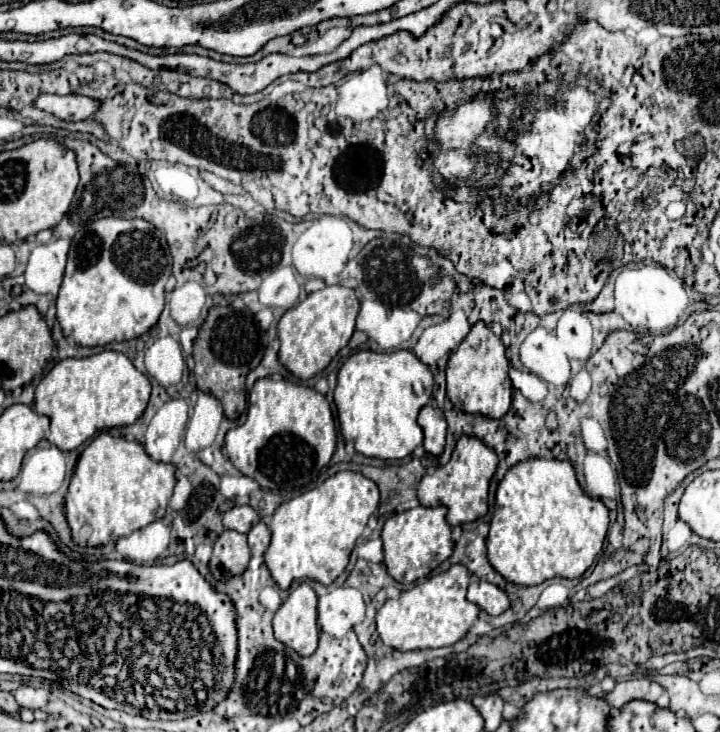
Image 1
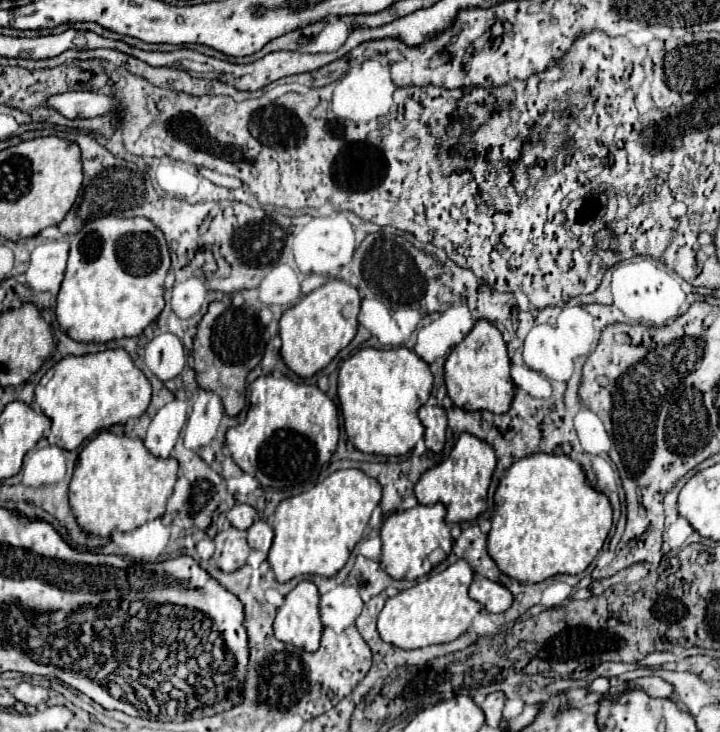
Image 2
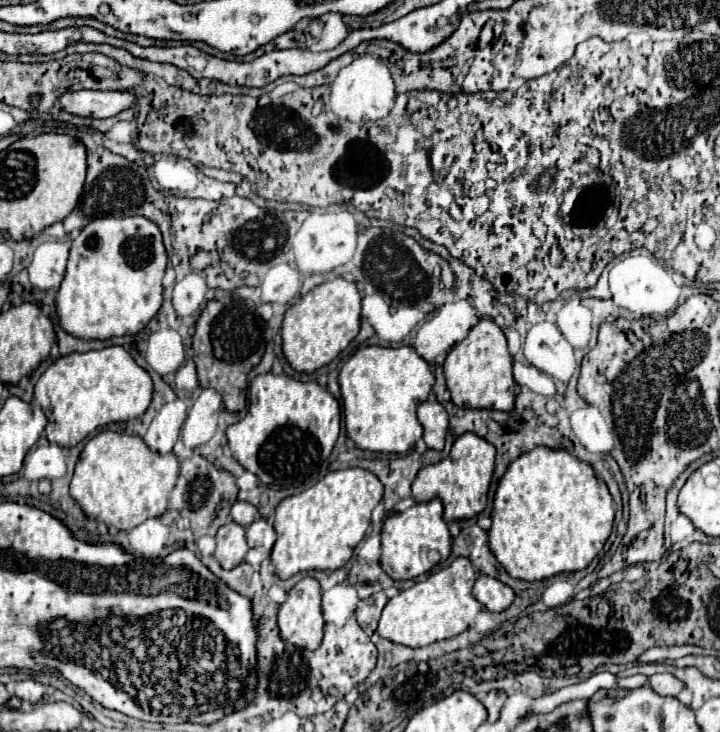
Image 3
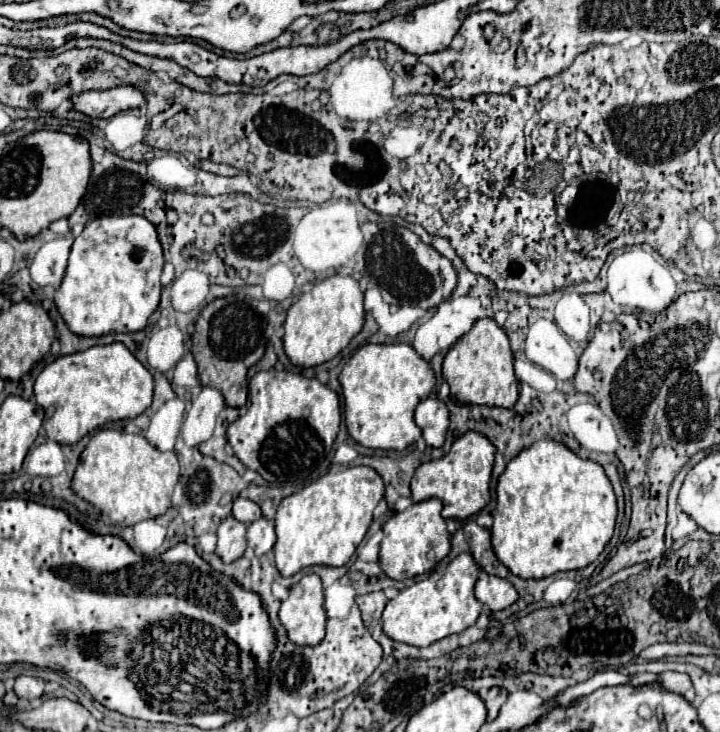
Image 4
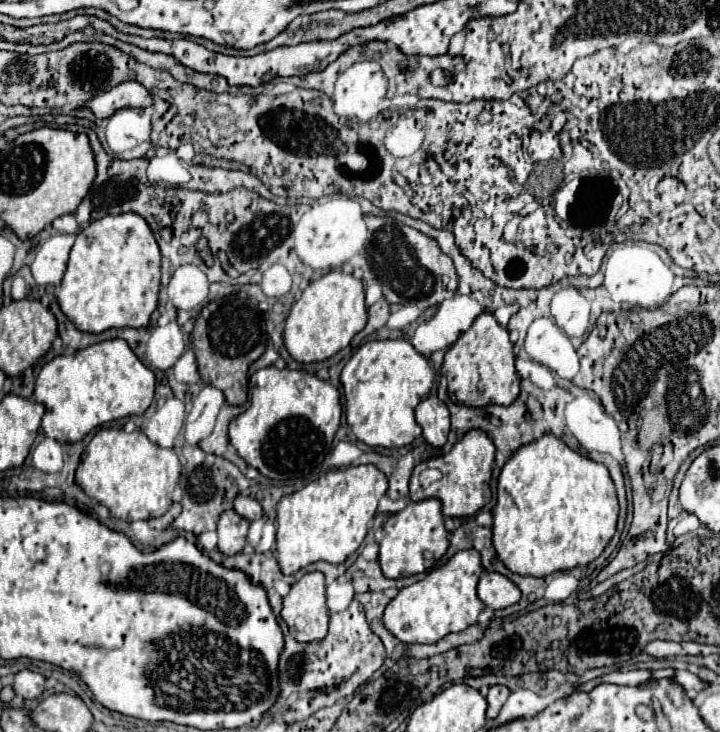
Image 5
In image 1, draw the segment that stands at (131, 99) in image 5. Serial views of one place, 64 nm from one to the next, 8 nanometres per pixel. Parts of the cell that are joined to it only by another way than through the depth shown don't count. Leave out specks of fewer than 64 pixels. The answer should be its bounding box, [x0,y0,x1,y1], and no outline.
[34,94,98,122]

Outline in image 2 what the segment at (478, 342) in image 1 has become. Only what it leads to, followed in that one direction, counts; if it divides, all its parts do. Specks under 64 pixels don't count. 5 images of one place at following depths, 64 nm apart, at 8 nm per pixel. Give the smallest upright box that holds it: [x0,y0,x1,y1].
[444,320,514,414]

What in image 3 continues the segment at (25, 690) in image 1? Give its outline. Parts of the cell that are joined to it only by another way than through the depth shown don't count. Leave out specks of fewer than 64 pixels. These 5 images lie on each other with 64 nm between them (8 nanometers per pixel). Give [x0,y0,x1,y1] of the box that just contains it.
[14,680,46,704]

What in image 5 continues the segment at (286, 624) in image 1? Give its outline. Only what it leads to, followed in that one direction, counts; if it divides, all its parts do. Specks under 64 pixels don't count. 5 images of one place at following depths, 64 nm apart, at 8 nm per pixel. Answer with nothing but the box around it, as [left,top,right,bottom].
[282,574,328,642]

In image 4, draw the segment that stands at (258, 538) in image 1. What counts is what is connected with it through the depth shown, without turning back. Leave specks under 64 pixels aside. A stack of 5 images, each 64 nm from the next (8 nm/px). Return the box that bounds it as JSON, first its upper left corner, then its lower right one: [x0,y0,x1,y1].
[246,518,276,556]

